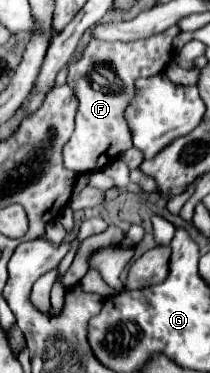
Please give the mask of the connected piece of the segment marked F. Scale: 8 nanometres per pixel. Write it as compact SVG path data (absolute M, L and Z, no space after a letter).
M178 27L138 39L138 41L100 41L92 39L82 57L68 65L68 85L78 97L76 129L70 141L64 145L64 165L76 173L102 169L110 159L116 159L122 151L132 147L128 127L124 123L124 107L134 95L134 81L138 77L150 77L166 69L172 61L172 39L180 33Z

